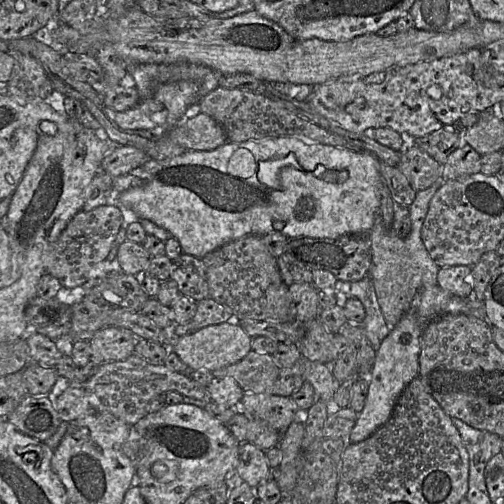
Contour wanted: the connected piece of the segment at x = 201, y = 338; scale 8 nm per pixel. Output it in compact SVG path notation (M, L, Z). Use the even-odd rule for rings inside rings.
M234 319L220 324L206 326L191 334L176 336L170 330L170 342L167 348L173 351L191 370L206 369L214 371L234 364L243 359L251 350L252 338Z

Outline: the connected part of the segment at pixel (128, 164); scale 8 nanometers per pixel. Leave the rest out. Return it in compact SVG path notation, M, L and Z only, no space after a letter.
M120 145L103 158L101 169L112 177L117 177L144 165L149 159L143 150Z

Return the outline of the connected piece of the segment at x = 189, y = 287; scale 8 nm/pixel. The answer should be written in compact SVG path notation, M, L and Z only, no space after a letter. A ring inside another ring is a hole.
M181 253L172 260L170 279L176 283L181 295L194 302L209 298L205 267L201 258Z

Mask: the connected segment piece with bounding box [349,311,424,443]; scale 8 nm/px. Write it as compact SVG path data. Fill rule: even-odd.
M409 311L382 341L376 351L375 361L369 375L369 390L365 406L358 413L349 441L357 443L371 436L391 416L394 406L404 388L419 374L419 354L423 325Z

